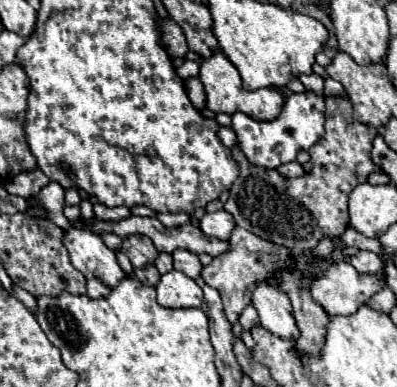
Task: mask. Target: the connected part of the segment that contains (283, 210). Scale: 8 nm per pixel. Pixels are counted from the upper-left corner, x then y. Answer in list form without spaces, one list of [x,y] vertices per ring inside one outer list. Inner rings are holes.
[[[346,93],[342,97],[326,97],[326,125],[324,125],[324,129],[326,131],[324,131],[322,141],[308,149],[312,171],[302,175],[300,179],[286,179],[276,169],[254,167],[246,161],[244,153],[238,147],[230,149],[234,161],[238,163],[240,175],[234,181],[234,185],[230,187],[230,197],[224,203],[224,209],[228,213],[232,213],[238,227],[262,237],[264,241],[270,241],[276,245],[286,245],[294,253],[302,253],[302,251],[312,249],[322,237],[340,237],[344,233],[344,229],[349,226],[348,193],[356,185],[364,183],[372,171],[380,171],[380,167],[376,167],[370,159],[372,141],[378,131],[370,125],[362,125],[360,121],[356,121],[352,105],[350,105],[350,97]]]

